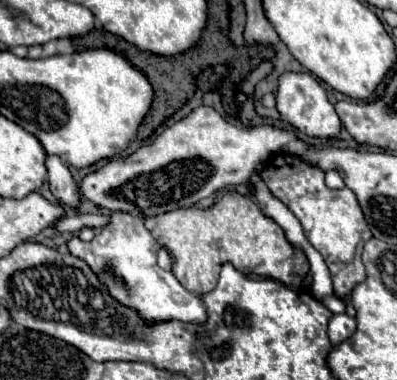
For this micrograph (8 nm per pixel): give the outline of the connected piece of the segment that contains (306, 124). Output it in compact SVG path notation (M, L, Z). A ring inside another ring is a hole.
M287 71L279 75L275 95L277 95L277 111L281 113L281 119L297 127L301 133L309 137L335 137L341 131L341 121L333 105L329 103L325 89L317 83L317 79L311 73Z

